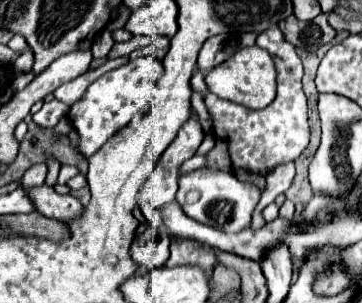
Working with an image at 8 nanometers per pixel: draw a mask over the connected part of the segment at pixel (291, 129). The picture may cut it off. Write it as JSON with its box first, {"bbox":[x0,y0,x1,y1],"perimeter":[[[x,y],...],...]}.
{"bbox":[206,27,310,173],"perimeter":[[[270,27],[258,35],[258,47],[266,49],[278,71],[278,95],[260,111],[224,101],[212,93],[206,97],[206,107],[214,119],[216,147],[208,153],[208,167],[214,169],[246,169],[250,173],[268,173],[270,169],[294,161],[310,141],[308,105],[302,91],[302,61],[292,43],[288,43],[278,27]]]}

